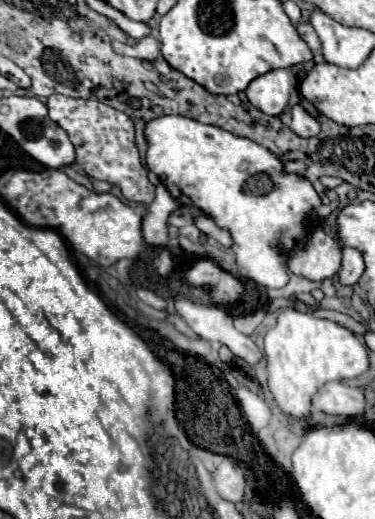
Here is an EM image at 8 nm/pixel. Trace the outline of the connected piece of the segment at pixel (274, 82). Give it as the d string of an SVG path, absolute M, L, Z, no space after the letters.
M274 69L256 77L248 89L248 101L266 115L280 115L293 89L290 69Z

